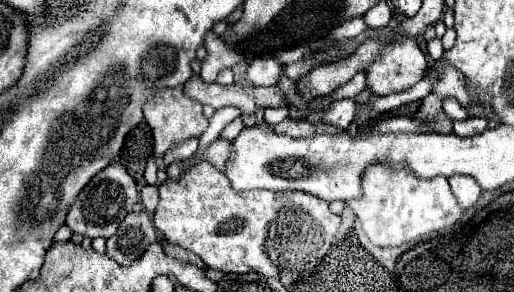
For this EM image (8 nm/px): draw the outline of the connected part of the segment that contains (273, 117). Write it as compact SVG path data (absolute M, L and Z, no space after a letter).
M284 105L284 107L278 107L278 109L266 109L264 111L264 121L266 123L280 123L280 121L284 121L288 117L288 105Z

